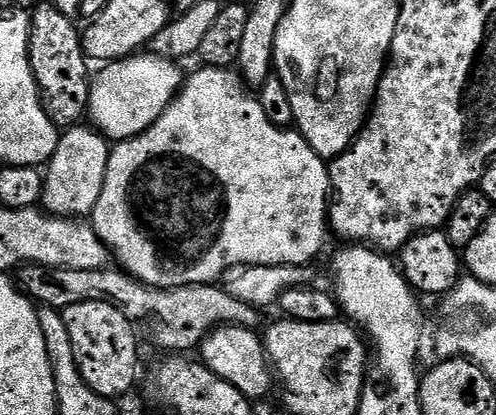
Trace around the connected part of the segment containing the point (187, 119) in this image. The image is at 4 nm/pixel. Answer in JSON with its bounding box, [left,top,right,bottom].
[91,66,331,289]

